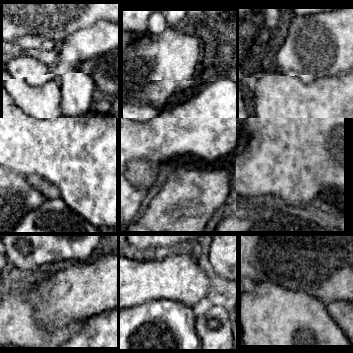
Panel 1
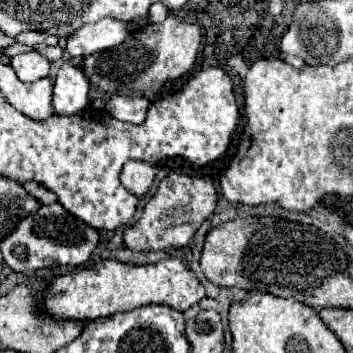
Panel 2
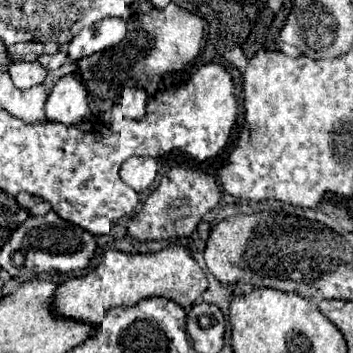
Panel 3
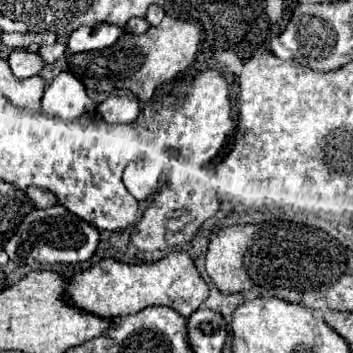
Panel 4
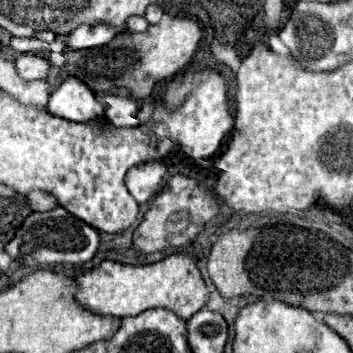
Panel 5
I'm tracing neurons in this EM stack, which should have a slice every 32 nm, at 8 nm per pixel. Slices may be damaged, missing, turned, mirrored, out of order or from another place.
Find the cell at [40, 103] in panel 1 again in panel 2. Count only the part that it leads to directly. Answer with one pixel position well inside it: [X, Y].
[34, 100]

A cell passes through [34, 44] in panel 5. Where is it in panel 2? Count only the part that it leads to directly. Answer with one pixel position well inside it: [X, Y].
[30, 38]

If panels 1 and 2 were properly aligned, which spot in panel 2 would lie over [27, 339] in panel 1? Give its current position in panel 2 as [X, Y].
[23, 342]

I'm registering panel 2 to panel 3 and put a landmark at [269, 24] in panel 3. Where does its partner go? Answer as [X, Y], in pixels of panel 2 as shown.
[270, 30]

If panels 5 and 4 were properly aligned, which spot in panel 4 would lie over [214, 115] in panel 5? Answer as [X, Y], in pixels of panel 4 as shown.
[216, 117]

